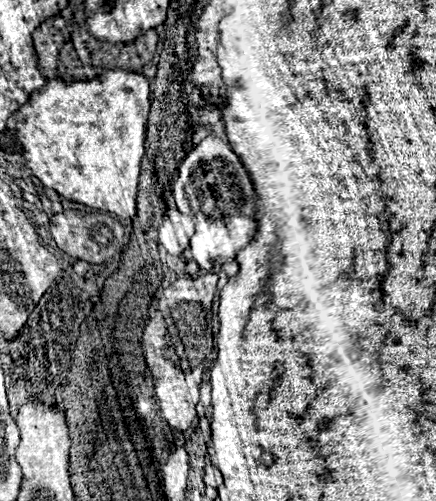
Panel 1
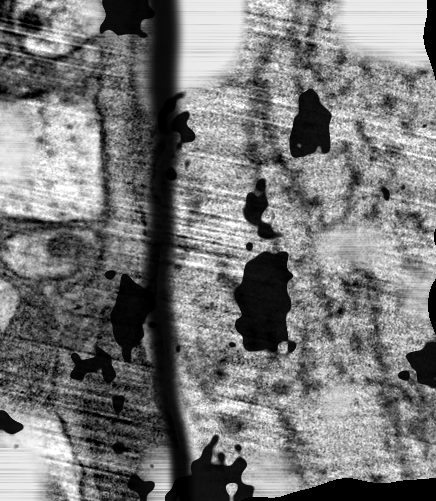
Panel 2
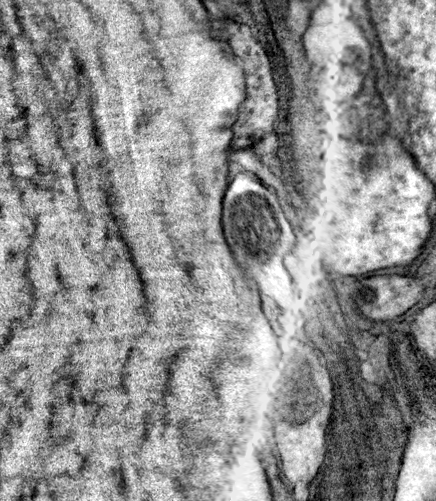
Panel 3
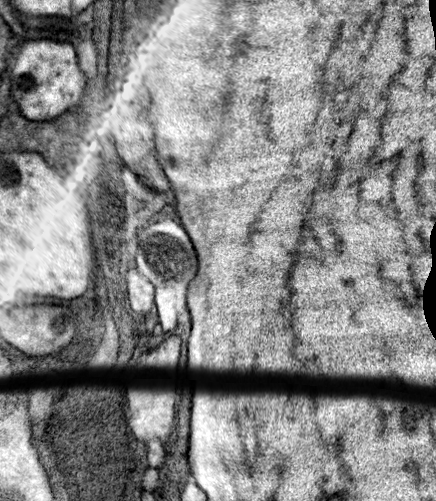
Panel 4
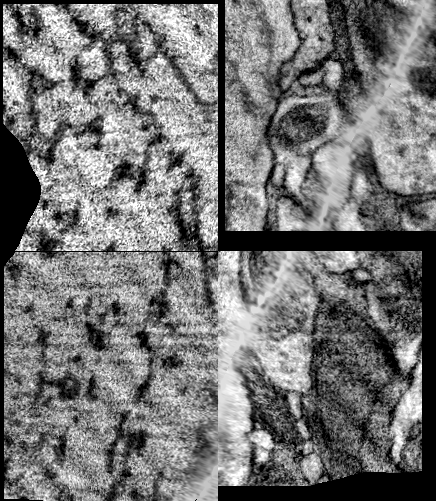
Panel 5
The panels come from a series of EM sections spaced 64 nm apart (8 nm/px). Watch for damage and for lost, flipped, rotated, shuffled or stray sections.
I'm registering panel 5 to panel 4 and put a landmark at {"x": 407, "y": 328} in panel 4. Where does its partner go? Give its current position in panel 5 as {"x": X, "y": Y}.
{"x": 58, "y": 257}

